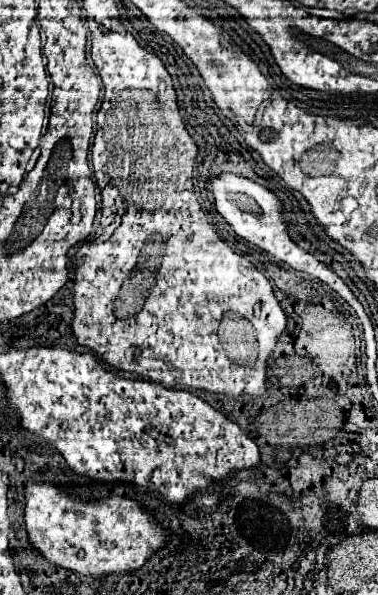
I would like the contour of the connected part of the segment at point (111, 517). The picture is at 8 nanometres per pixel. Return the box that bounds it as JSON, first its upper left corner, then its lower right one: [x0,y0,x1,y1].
[25,482,167,576]

